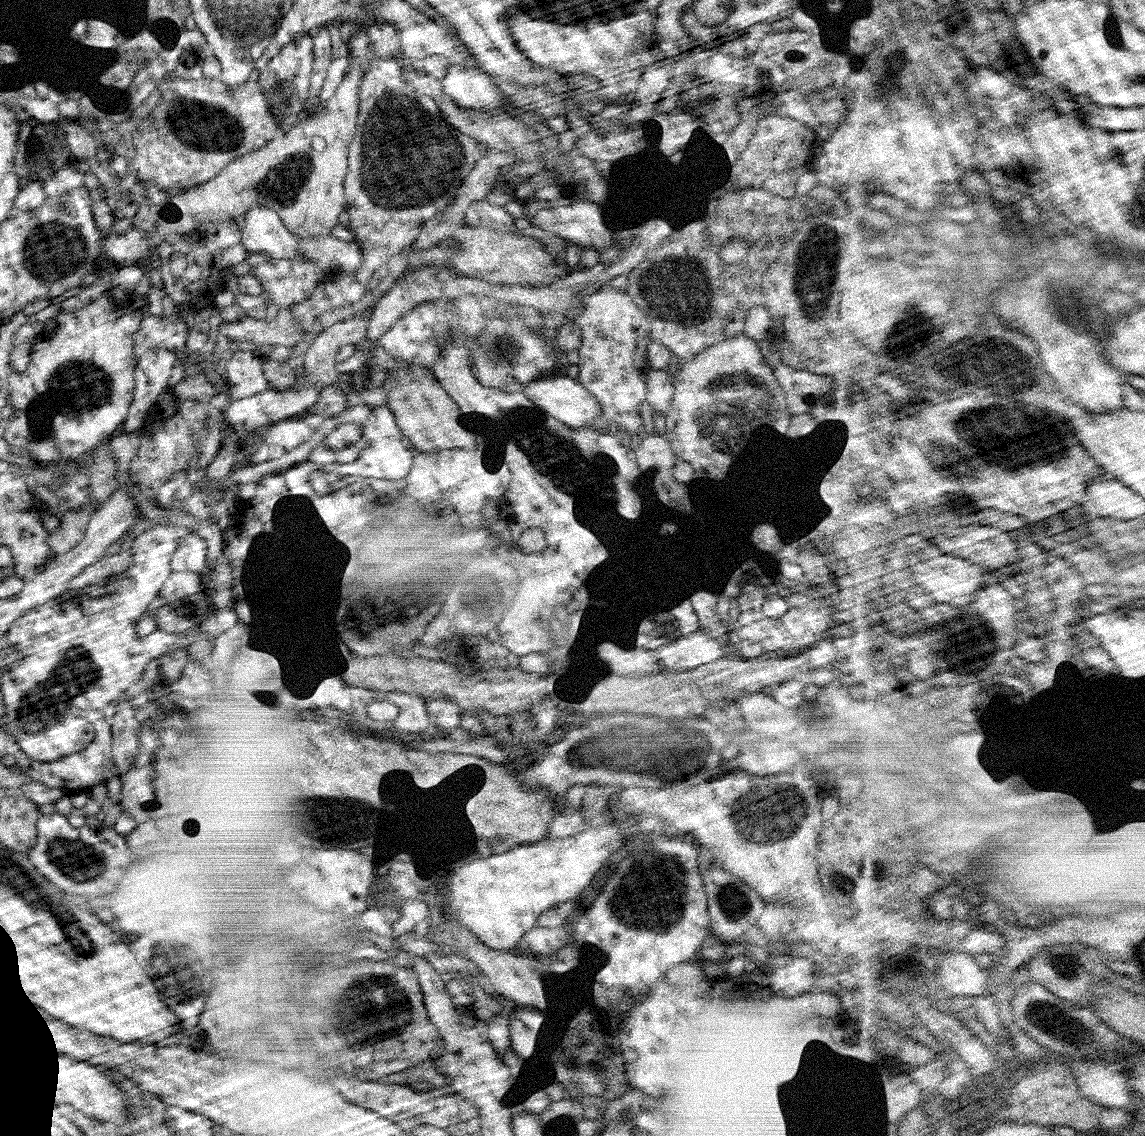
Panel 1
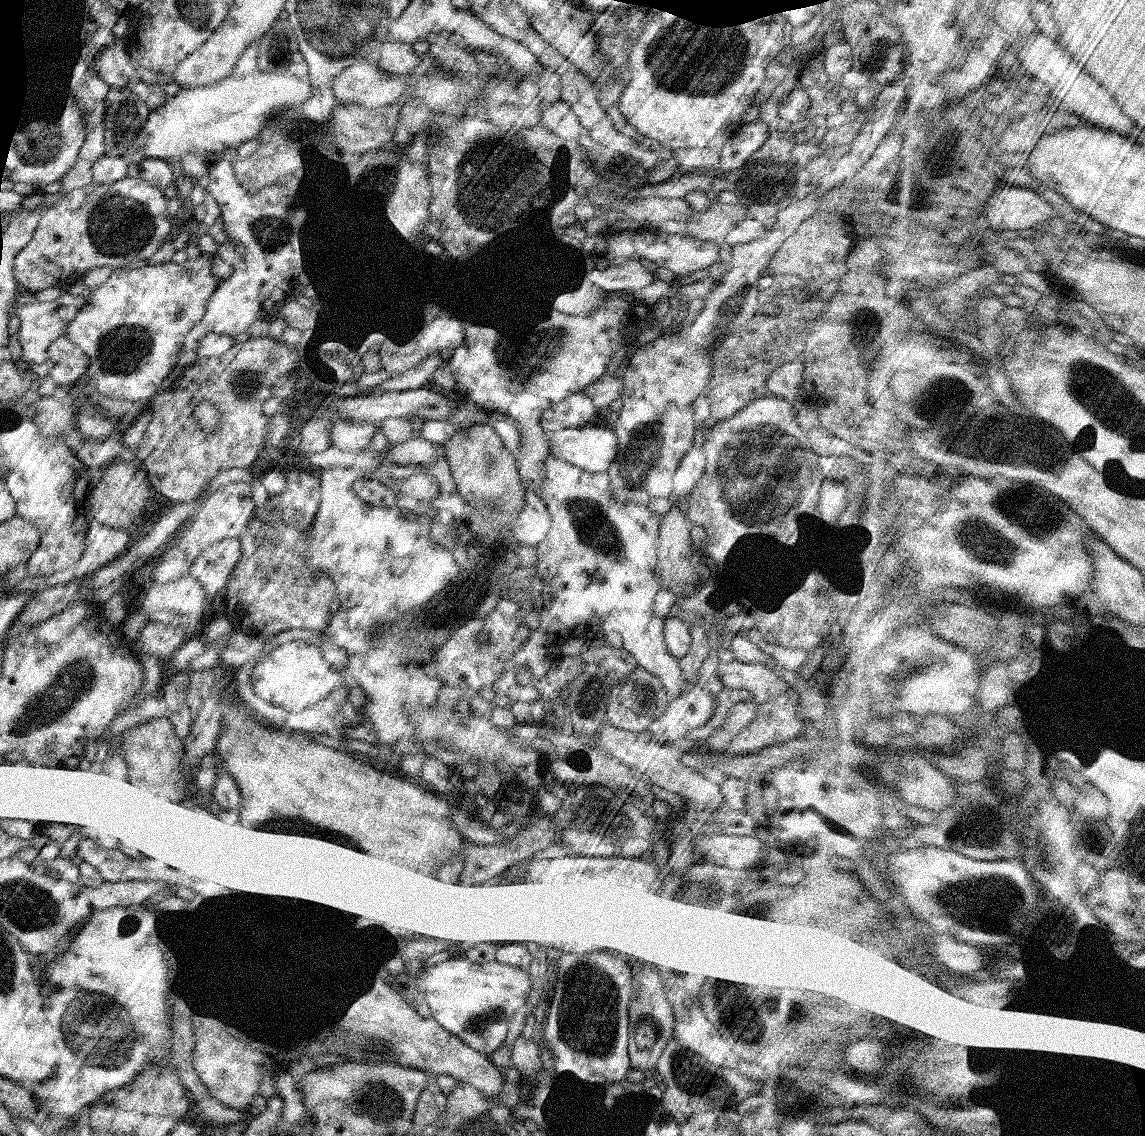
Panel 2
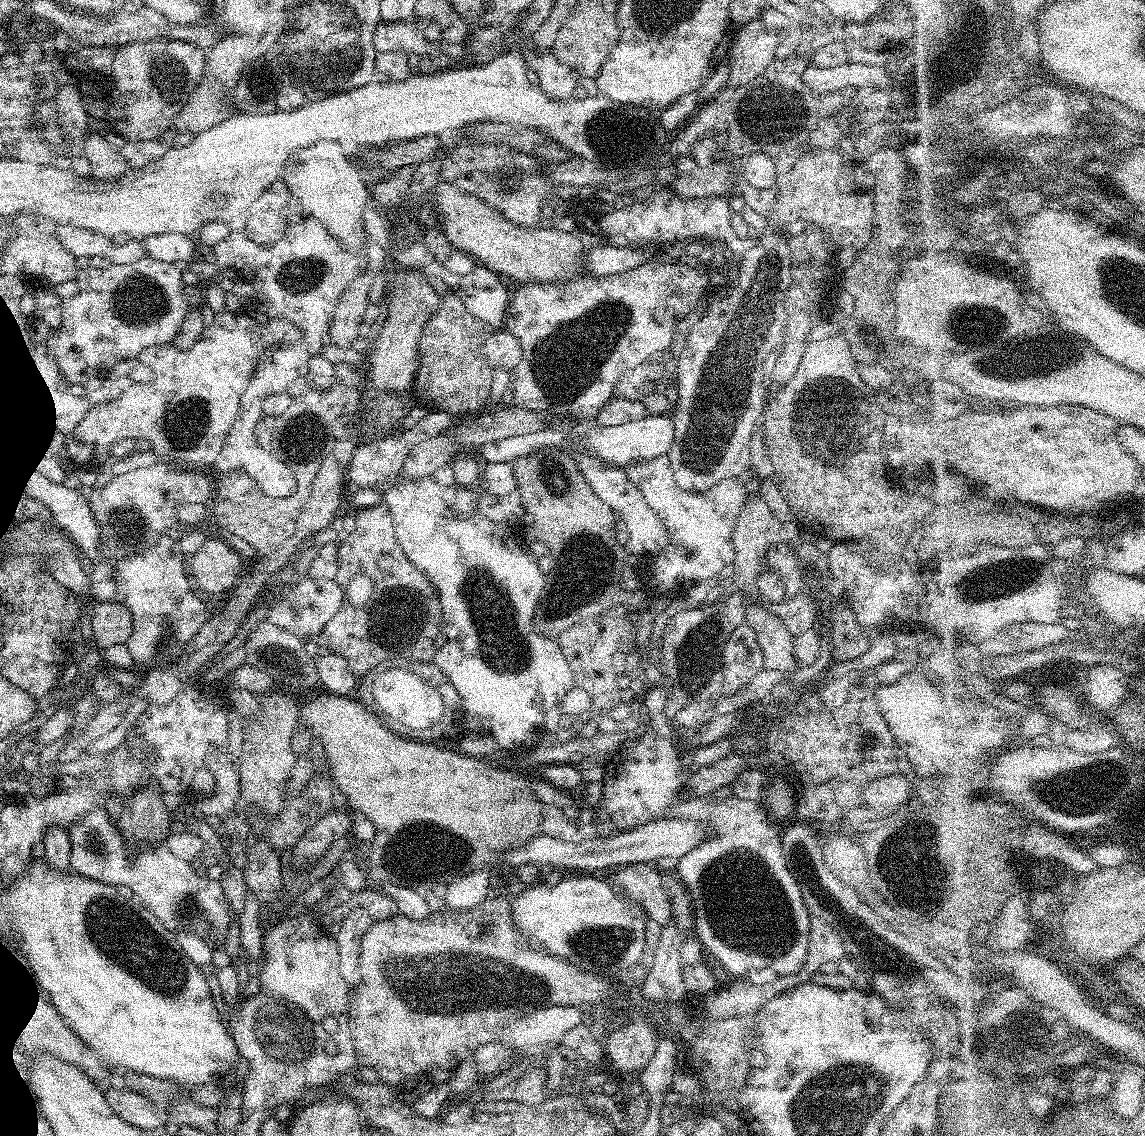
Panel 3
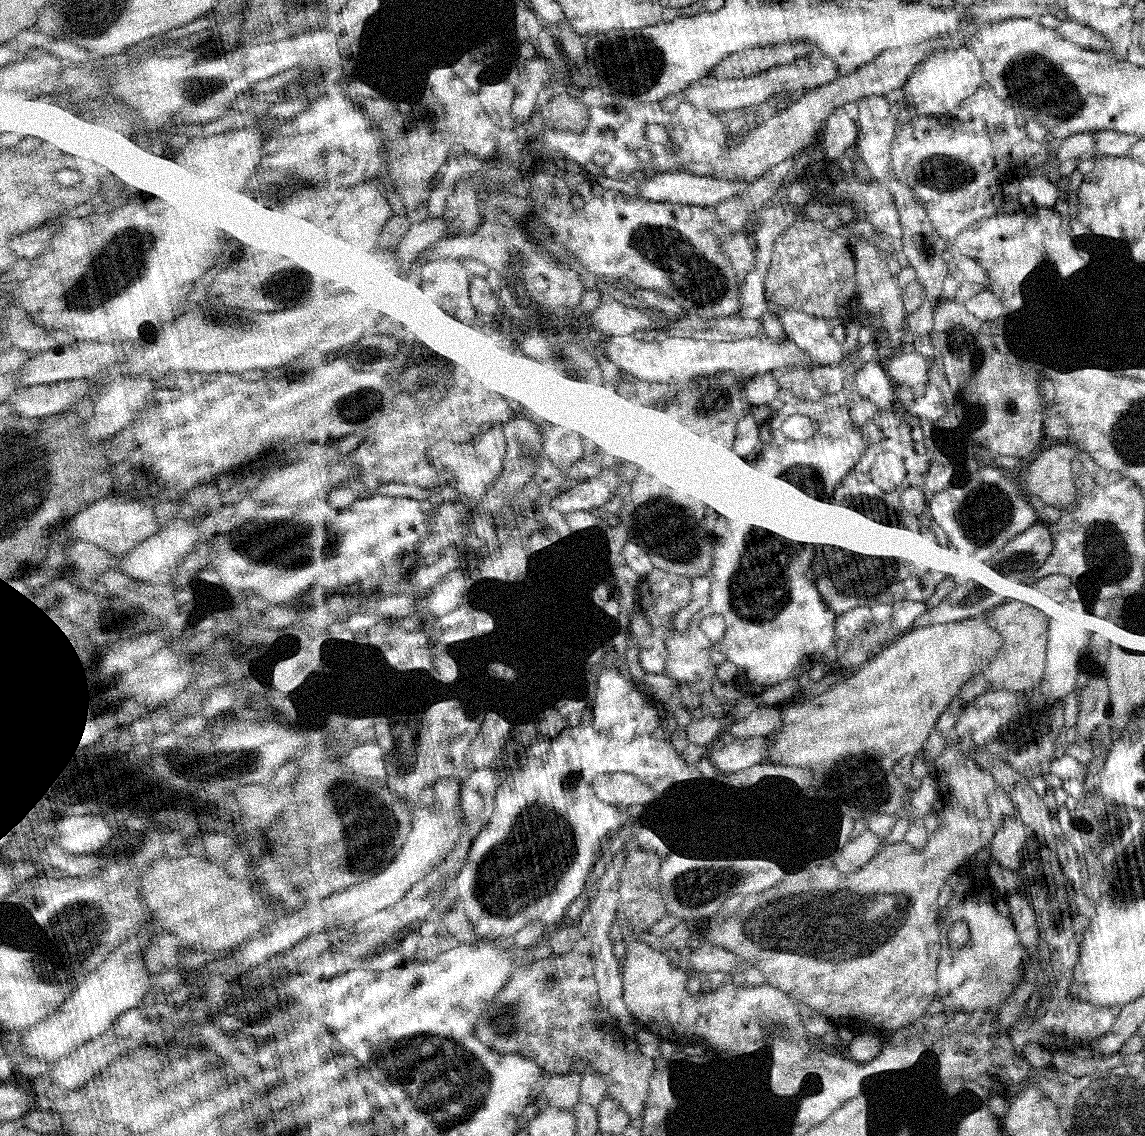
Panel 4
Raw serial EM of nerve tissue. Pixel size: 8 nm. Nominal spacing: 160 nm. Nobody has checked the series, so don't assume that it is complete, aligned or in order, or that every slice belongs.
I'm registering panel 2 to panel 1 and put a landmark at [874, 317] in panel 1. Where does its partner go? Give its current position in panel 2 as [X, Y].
[913, 393]

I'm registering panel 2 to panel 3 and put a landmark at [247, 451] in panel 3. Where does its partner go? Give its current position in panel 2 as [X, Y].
[187, 384]

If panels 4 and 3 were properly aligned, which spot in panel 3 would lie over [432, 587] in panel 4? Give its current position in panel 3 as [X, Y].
[835, 630]

